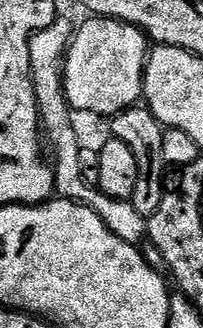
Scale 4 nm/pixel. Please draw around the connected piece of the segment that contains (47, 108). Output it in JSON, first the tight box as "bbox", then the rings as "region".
{"bbox":[30,16,148,246],"region":[[[57,16],[50,27],[38,31],[30,39],[30,75],[34,83],[34,95],[40,112],[40,123],[43,134],[56,148],[56,161],[54,160],[54,172],[56,175],[56,193],[61,198],[76,202],[77,205],[90,207],[126,243],[139,246],[148,236],[148,218],[142,216],[132,205],[131,201],[119,201],[110,199],[101,191],[99,185],[84,178],[84,169],[80,166],[80,133],[72,122],[74,110],[69,105],[64,94],[64,59],[68,56],[68,47],[74,36],[74,25],[64,18]]]}

